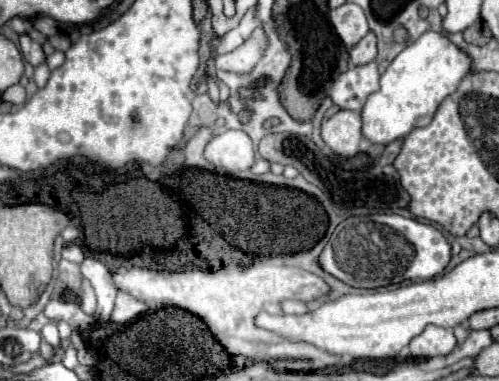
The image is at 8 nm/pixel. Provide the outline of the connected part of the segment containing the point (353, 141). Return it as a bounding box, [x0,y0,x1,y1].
[320,109,362,157]

